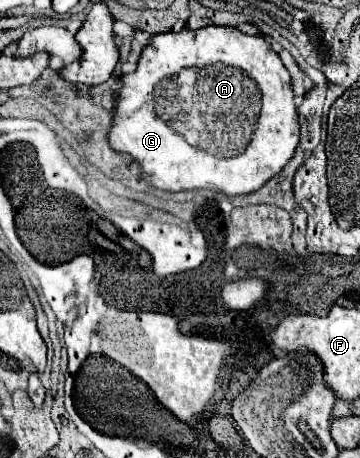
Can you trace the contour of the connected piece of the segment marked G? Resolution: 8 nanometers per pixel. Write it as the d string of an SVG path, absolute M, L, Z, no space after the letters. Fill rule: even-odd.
M209 25L197 31L181 29L179 33L169 31L153 35L147 47L143 47L137 69L133 73L121 75L121 89L117 91L117 105L107 141L113 151L131 155L133 161L141 167L143 179L157 189L171 193L187 189L211 189L229 197L253 193L289 163L299 143L299 119L291 91L291 77L279 55L261 35L245 35L235 27ZM215 63L223 63L223 67L239 67L239 71L243 71L243 75L251 75L251 83L259 87L259 127L255 127L255 135L251 135L251 143L247 143L243 155L211 155L211 151L203 151L203 147L195 147L195 143L187 143L183 135L175 135L175 131L171 131L171 127L159 119L159 115L163 115L163 107L167 107L167 99L171 99L171 95L163 95L163 79L171 79L171 75L175 75L175 71L183 71L183 67L215 67Z

